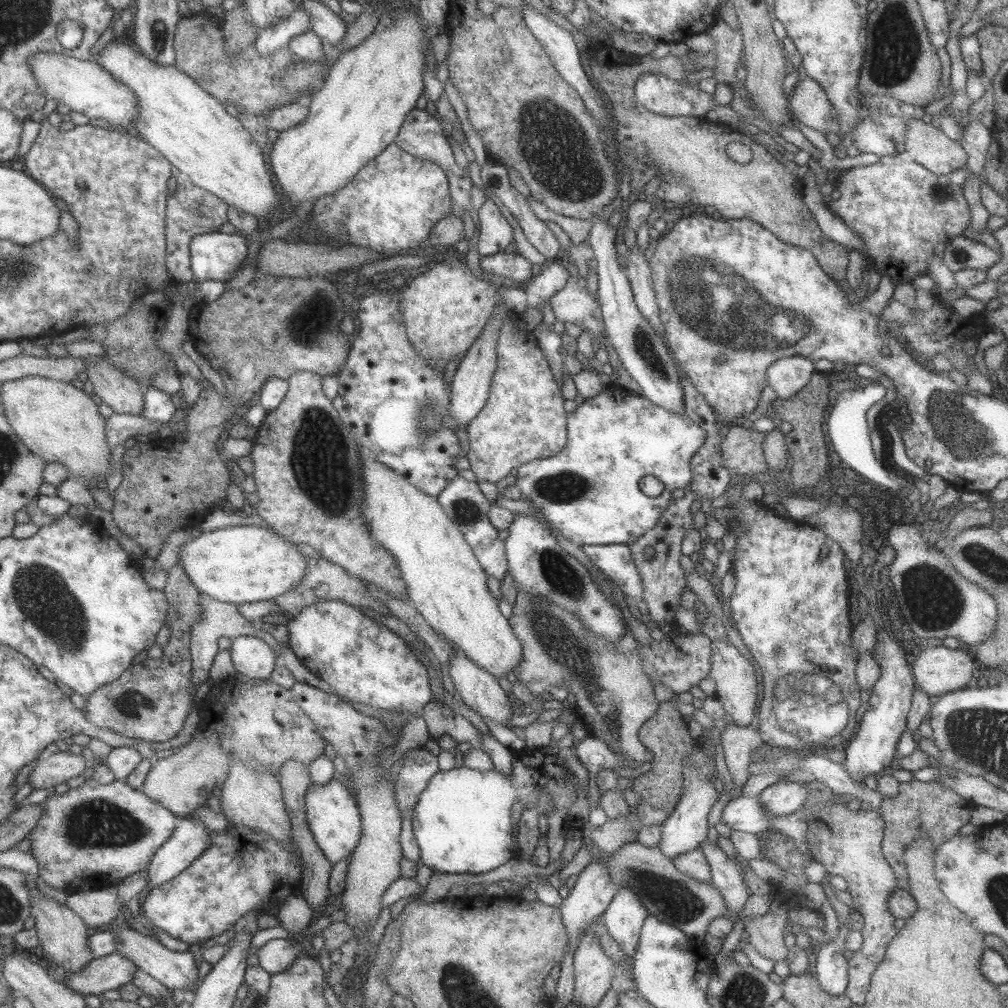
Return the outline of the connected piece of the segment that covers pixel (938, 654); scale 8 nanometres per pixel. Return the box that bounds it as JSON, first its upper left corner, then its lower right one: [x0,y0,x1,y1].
[910,646,979,699]

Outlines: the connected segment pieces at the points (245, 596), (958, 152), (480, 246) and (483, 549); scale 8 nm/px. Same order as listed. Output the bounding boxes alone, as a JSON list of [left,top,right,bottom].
[[177,525,306,605],[904,119,967,176],[474,197,513,256],[435,475,507,580]]

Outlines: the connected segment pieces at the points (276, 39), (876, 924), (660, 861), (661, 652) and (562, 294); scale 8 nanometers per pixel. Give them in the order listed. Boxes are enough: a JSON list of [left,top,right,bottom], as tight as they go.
[[253,6,311,56],[805,803,898,1006],[582,840,727,938],[638,634,711,693],[548,275,604,346]]

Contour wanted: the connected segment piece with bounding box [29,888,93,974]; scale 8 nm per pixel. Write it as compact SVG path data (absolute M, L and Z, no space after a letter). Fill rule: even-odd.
M36 889L29 892L29 903L31 903L29 915L34 920L38 944L43 950L47 962L63 968L66 974L73 974L73 972L85 968L93 959L88 944L86 944L88 938L93 934L93 930L86 926L68 907L43 896Z

